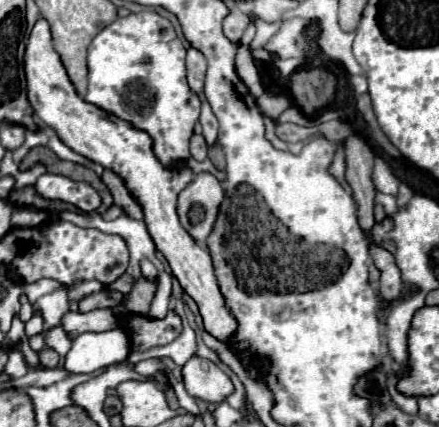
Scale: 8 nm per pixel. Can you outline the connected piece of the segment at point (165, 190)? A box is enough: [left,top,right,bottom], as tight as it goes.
[25,19,237,351]

